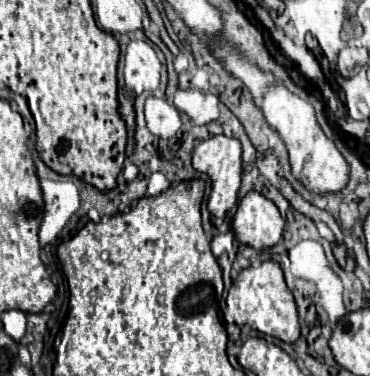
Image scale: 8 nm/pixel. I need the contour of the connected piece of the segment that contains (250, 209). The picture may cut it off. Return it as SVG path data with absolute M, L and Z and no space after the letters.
M249 192L239 202L233 218L233 232L237 240L257 252L275 246L283 236L283 226L285 220L277 206L259 192Z

